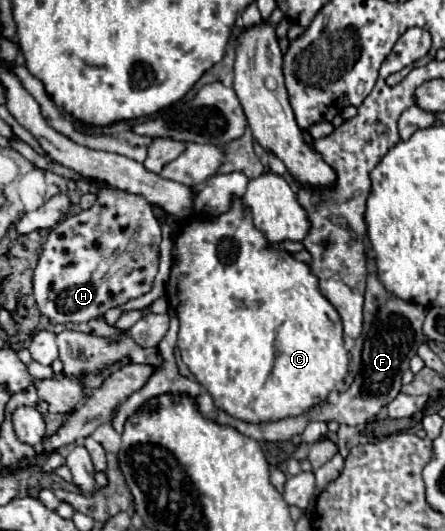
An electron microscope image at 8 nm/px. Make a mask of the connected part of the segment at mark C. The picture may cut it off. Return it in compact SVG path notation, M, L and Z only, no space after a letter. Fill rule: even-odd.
M234 198L232 208L218 216L218 218L192 218L186 222L182 232L176 236L174 242L174 256L176 262L172 264L170 280L166 286L166 296L170 306L176 310L180 320L180 332L178 332L178 348L182 352L182 362L188 366L188 370L196 376L196 380L206 388L206 392L214 398L214 404L228 414L244 420L244 422L276 422L290 416L300 416L304 410L320 404L326 400L326 396L336 388L340 380L344 380L348 372L348 356L342 340L342 320L338 318L338 312L318 290L318 278L310 274L310 268L304 262L294 260L288 252L276 252L268 248L268 242L260 230L254 228L250 212L242 210L242 204L238 198Z

